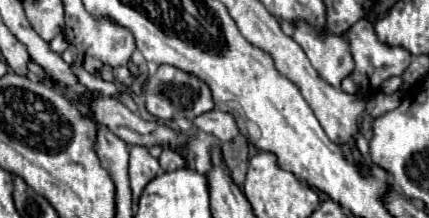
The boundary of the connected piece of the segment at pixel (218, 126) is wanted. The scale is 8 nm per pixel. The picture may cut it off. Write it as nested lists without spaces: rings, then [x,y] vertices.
[[[212,109],[204,115],[200,115],[198,119],[194,119],[194,125],[206,133],[212,133],[214,137],[218,137],[222,143],[232,141],[238,135],[238,127],[236,121],[230,113],[222,113],[218,109]]]

